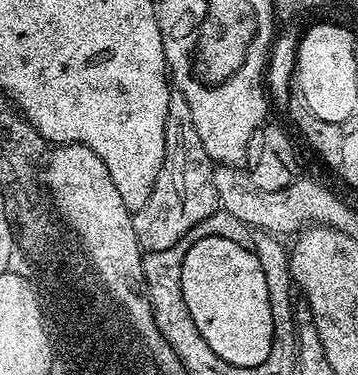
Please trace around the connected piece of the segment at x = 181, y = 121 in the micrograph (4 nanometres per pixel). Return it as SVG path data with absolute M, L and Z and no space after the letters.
M177 89L171 90L168 101L168 121L164 121L164 161L160 173L156 177L156 185L152 189L152 197L140 210L133 212L133 219L136 237L139 238L139 245L143 252L170 249L182 237L184 229L188 229L192 219L184 217L182 211L182 197L180 191L184 187L184 165L188 151L200 151L196 147L204 145L200 141L200 133L196 130L196 121L192 118L192 108L188 106L188 101L184 99L184 93Z

